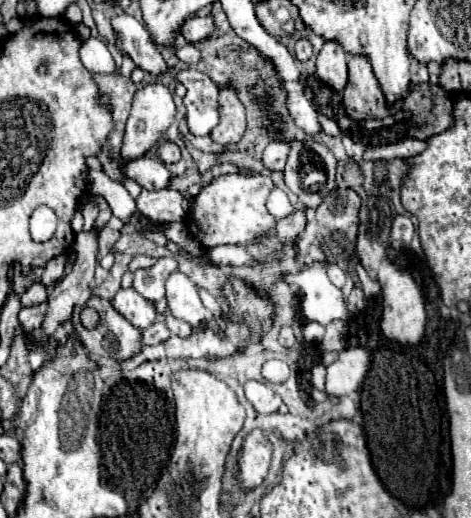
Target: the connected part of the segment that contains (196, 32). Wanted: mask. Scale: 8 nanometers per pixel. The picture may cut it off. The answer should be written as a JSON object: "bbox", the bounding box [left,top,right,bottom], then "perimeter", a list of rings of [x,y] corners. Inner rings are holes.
{"bbox":[180,17,214,43],"perimeter":[[[190,17],[190,19],[186,19],[186,23],[182,25],[180,33],[182,33],[182,37],[184,37],[188,43],[196,43],[196,41],[206,39],[206,37],[212,33],[212,29],[214,29],[214,25],[212,25],[212,19],[210,19],[210,17],[204,17],[204,19],[200,19],[200,17]]]}

